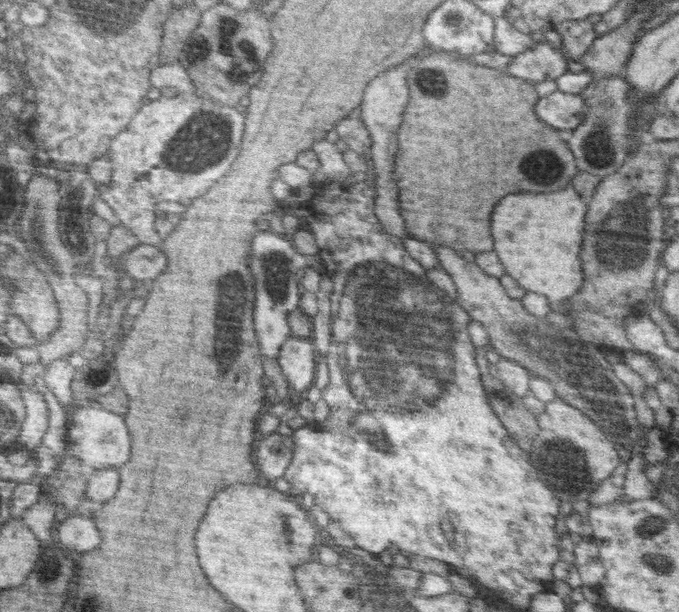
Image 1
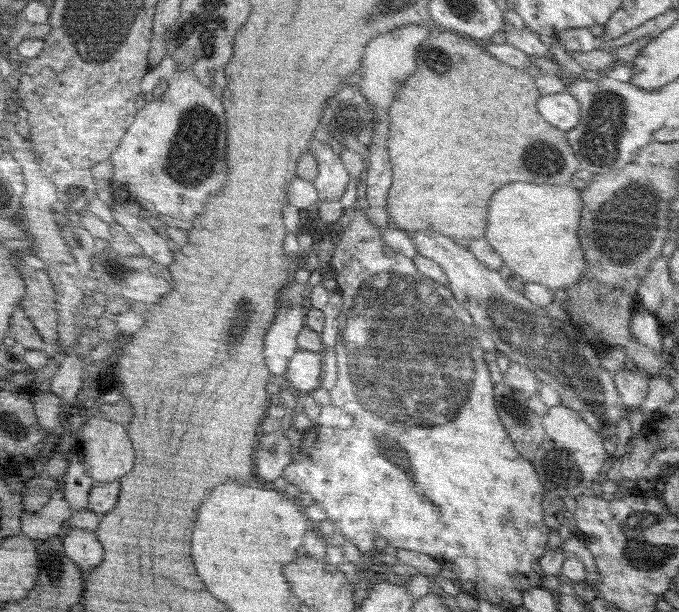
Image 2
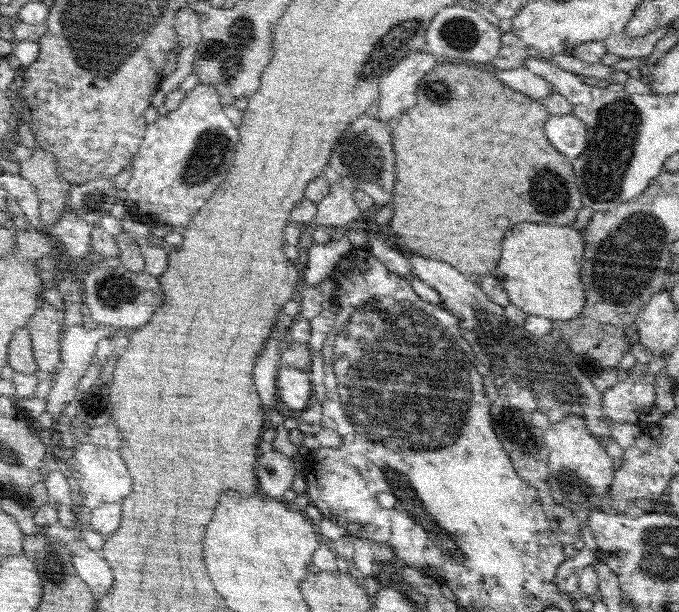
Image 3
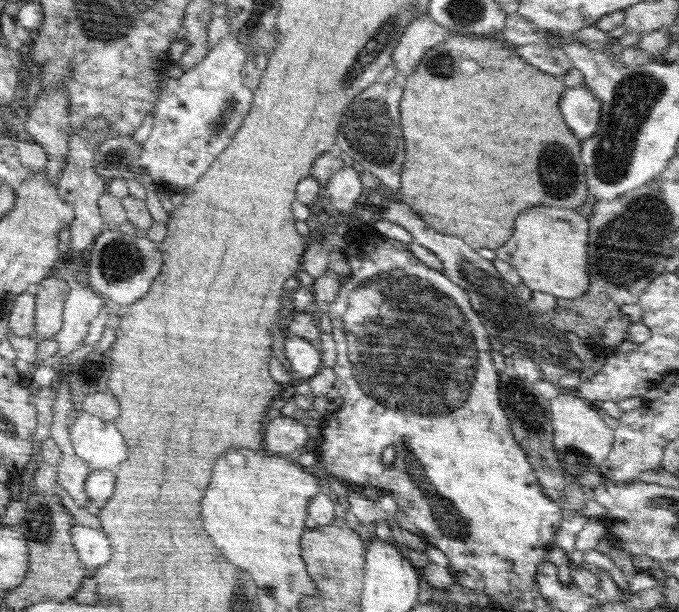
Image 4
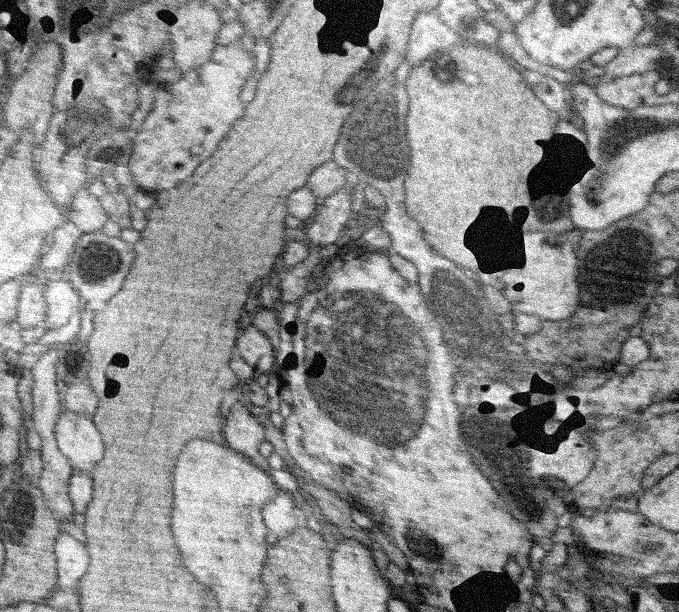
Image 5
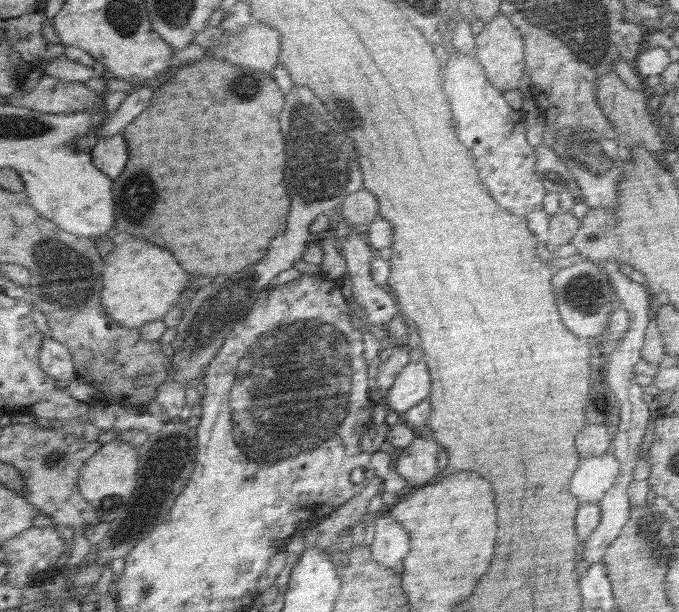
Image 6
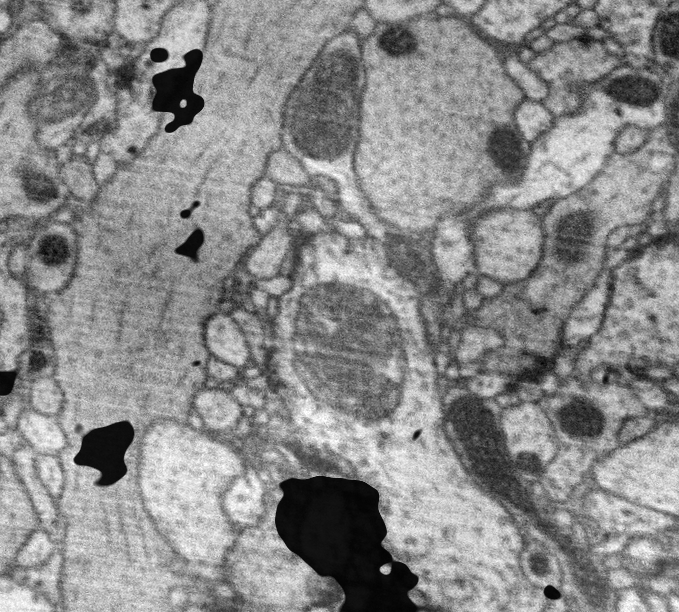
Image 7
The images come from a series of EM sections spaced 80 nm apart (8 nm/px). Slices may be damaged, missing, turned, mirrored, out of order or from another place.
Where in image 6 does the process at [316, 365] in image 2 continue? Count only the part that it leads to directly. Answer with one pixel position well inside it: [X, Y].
[411, 386]

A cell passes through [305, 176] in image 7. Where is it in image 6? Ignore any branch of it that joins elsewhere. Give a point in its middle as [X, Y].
[359, 208]

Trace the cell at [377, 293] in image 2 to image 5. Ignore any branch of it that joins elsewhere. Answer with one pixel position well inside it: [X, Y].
[366, 392]

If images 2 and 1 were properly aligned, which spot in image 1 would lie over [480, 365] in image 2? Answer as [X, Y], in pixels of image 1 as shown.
[466, 358]

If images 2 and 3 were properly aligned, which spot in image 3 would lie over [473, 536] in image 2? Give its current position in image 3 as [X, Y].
[481, 561]

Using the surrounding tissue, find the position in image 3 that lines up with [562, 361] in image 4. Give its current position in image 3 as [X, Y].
[558, 386]

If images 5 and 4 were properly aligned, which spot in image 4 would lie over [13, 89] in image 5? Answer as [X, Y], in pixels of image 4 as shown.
[34, 94]

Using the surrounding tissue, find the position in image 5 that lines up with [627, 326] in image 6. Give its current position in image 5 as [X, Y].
[51, 293]

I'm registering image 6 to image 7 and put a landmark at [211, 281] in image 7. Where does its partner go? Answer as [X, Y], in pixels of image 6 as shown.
[429, 325]

